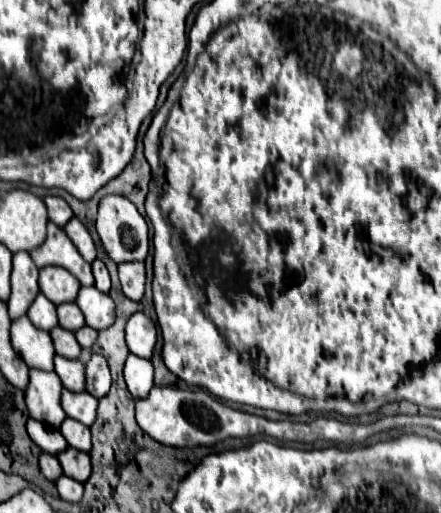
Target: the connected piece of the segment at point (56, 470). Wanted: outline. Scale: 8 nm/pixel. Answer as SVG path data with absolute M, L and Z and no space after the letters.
M46 452L40 454L40 470L42 470L42 474L44 474L48 480L52 480L52 482L62 476L62 468L60 468L58 458L52 456L52 454L46 454Z

